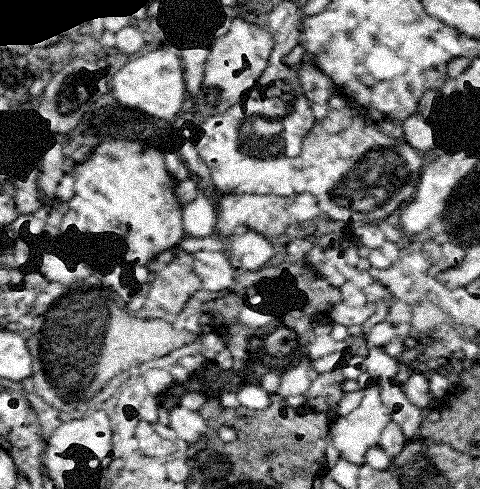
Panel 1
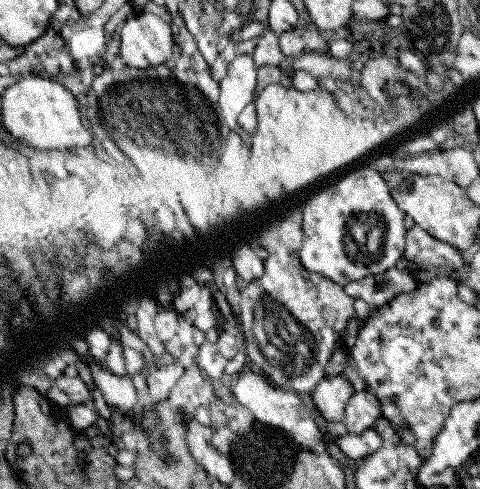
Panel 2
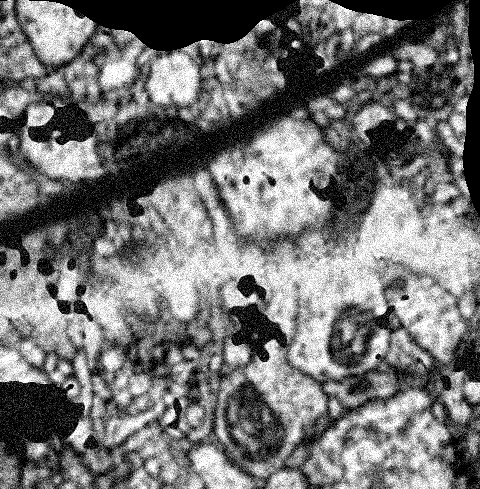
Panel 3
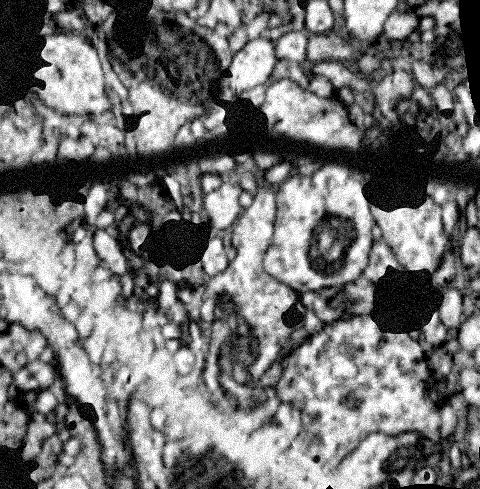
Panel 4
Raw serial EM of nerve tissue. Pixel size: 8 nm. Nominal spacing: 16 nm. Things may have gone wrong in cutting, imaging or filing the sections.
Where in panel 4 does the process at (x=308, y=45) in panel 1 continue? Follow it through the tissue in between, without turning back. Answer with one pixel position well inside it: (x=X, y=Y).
(x=393, y=395)

